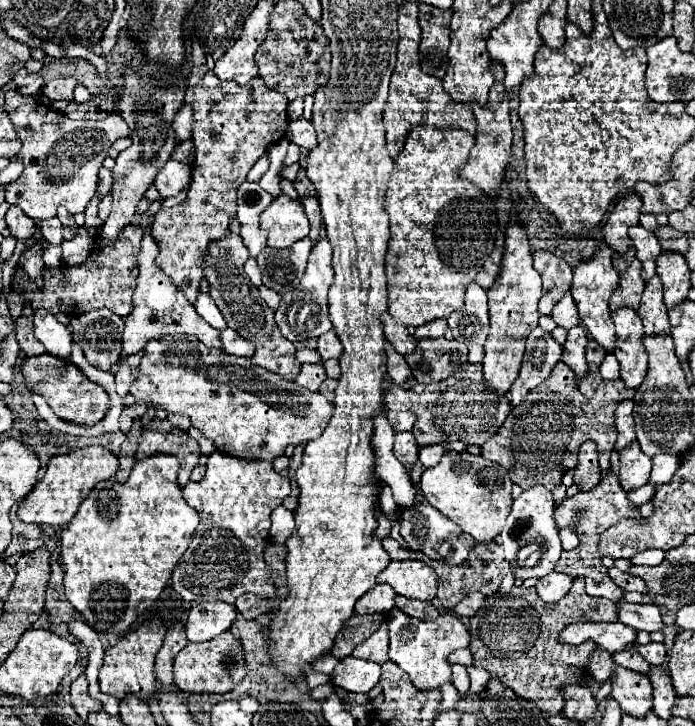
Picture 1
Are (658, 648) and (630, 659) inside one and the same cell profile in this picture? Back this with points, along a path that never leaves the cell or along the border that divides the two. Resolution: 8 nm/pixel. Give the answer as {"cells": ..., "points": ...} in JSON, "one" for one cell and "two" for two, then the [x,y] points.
{"cells":"two","points":[[638,645],[639,654],[641,654],[641,656],[643,656],[643,658],[645,658],[645,660],[652,665]]}

